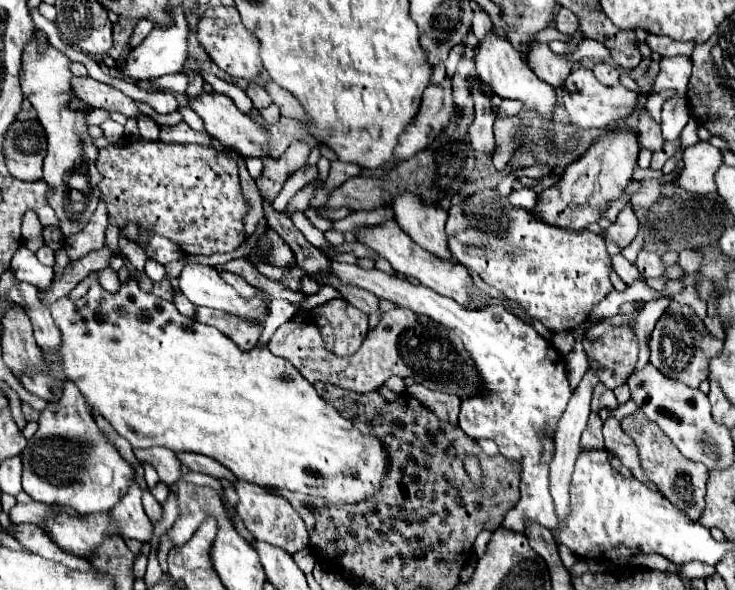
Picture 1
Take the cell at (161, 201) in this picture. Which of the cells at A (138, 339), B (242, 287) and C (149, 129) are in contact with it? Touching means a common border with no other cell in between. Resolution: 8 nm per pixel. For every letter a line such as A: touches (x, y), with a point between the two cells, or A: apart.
A: apart
B: apart
C: touches (150, 140)

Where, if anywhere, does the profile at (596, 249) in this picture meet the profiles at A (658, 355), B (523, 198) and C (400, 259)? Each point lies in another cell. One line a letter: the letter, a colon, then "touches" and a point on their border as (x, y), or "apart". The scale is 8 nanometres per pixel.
A: apart
B: touches (519, 205)
C: touches (462, 263)

